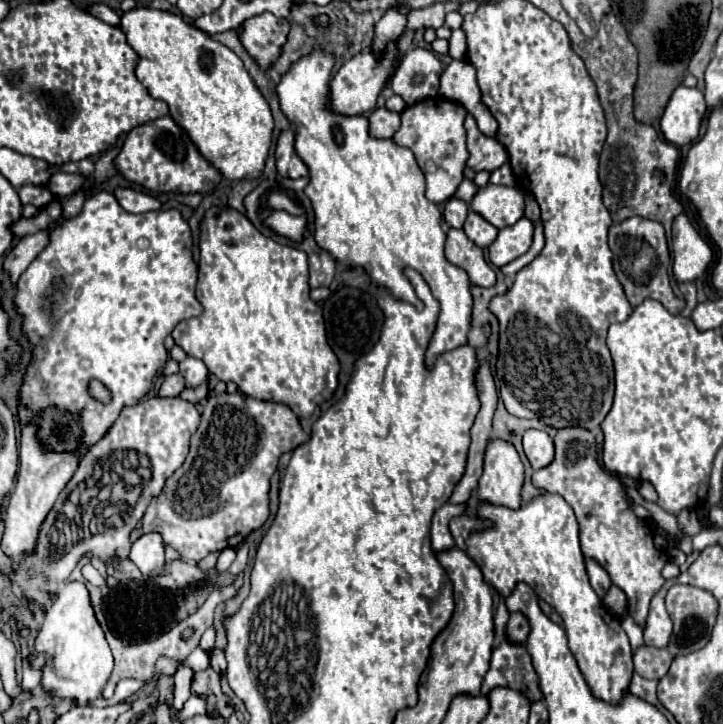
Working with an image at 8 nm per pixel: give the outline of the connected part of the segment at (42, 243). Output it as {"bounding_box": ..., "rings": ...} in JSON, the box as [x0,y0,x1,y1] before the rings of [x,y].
{"bounding_box":[4,233,48,283],"rings":[[[34,233],[34,235],[26,235],[22,237],[4,257],[4,271],[10,275],[12,283],[18,283],[20,273],[32,263],[32,259],[46,247],[48,243],[48,235],[46,233]]]}

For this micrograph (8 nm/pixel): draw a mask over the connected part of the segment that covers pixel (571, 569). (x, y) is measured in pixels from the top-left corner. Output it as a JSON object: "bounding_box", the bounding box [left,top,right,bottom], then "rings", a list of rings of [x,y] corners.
{"bounding_box":[466,493,632,705],"rings":[[[546,493],[522,505],[518,511],[482,503],[478,515],[494,521],[492,529],[472,533],[466,539],[466,553],[480,567],[484,581],[502,597],[506,597],[506,589],[526,583],[540,599],[552,605],[564,619],[568,647],[590,691],[596,699],[618,705],[626,697],[632,681],[632,649],[620,619],[604,607],[588,581],[580,549],[580,525],[572,507],[560,495]]]}

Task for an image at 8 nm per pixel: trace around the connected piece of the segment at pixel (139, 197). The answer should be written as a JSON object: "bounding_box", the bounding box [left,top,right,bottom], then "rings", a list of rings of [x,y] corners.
{"bounding_box":[116,189,160,213],"rings":[[[118,189],[116,197],[118,197],[118,203],[130,213],[146,213],[146,211],[160,209],[160,201],[148,193],[142,193],[142,191]]]}

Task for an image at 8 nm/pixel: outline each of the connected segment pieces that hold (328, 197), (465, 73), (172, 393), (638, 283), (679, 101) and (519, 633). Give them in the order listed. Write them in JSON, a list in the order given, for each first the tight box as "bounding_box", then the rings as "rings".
[{"bounding_box":[276,51,472,369],"rings":[[[314,51],[292,65],[276,87],[280,107],[296,129],[296,153],[310,171],[310,183],[304,191],[316,215],[314,239],[338,265],[344,269],[362,267],[374,289],[386,289],[394,299],[418,309],[424,303],[416,297],[404,269],[412,267],[424,277],[440,303],[436,329],[426,349],[426,369],[432,369],[438,355],[468,345],[472,321],[470,279],[464,269],[444,257],[442,213],[424,195],[424,173],[412,151],[398,147],[392,139],[372,139],[364,115],[344,117],[328,109],[332,65],[332,55]]]},{"bounding_box":[440,59,496,135],"rings":[[[460,59],[452,61],[440,75],[440,91],[442,97],[456,101],[464,105],[474,117],[484,135],[494,135],[496,133],[496,119],[490,115],[490,111],[480,103],[480,89],[476,83],[476,71],[474,67]]]},{"bounding_box":[158,373,184,397],"rings":[[[176,373],[176,375],[164,377],[158,395],[160,397],[178,397],[182,389],[184,389],[184,377],[180,373]]]},{"bounding_box":[608,217,680,315],"rings":[[[628,217],[620,223],[614,223],[608,231],[608,245],[614,253],[614,261],[612,261],[614,271],[624,287],[630,305],[640,305],[644,299],[650,297],[660,301],[672,315],[680,313],[680,299],[676,299],[668,277],[670,251],[666,243],[664,227],[658,221],[644,219],[644,217]]]},{"bounding_box":[660,85,706,147],"rings":[[[680,85],[670,97],[660,121],[662,135],[676,147],[690,145],[700,135],[700,125],[706,115],[706,101],[698,89]]]},{"bounding_box":[506,613,530,643],"rings":[[[512,613],[510,621],[506,625],[506,633],[508,633],[508,637],[512,641],[522,643],[528,637],[528,633],[530,633],[530,623],[528,623],[526,615],[524,613]]]}]

